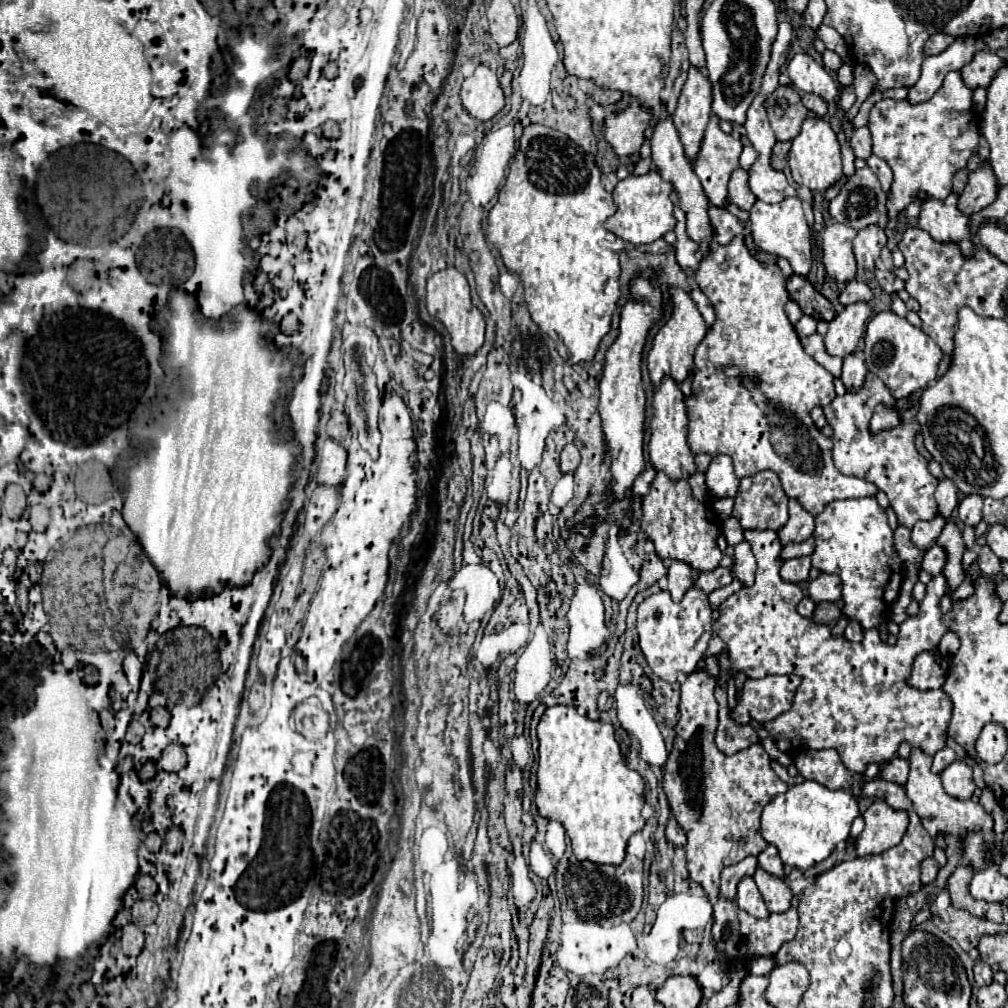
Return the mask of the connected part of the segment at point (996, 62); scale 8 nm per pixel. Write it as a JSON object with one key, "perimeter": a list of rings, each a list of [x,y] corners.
{"perimeter":[[[981,50],[979,54],[975,54],[975,58],[967,66],[963,66],[961,70],[963,82],[971,90],[987,88],[987,82],[991,82],[991,74],[995,74],[999,66],[1003,66],[1003,60],[997,54],[989,50]]]}

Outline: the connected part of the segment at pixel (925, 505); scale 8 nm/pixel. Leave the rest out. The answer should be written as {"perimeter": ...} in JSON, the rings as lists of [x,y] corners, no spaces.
{"perimeter":[[[867,374],[861,390],[845,392],[843,396],[835,398],[829,406],[823,408],[827,424],[833,428],[833,460],[841,474],[857,476],[863,480],[873,482],[881,492],[889,496],[889,504],[897,514],[897,520],[905,528],[913,528],[919,520],[933,520],[937,512],[935,502],[935,488],[939,480],[931,476],[927,468],[927,460],[915,448],[915,436],[919,434],[917,410],[919,398],[909,396],[909,406],[899,412],[901,424],[895,428],[887,428],[881,432],[871,432],[871,416],[877,404],[885,404],[887,408],[895,406],[895,398],[883,384],[883,380],[875,374]]]}

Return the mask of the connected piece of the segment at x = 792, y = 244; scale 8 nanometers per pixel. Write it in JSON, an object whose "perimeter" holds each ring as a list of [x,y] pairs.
{"perimeter":[[[787,196],[779,204],[765,204],[761,200],[751,208],[751,234],[757,248],[787,258],[799,276],[809,276],[811,272],[811,228],[803,216],[803,202],[797,196]]]}

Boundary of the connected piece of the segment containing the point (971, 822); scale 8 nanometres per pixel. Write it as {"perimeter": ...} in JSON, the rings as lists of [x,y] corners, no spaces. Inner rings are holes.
{"perimeter":[[[913,748],[911,752],[911,770],[909,770],[909,780],[905,784],[905,792],[907,792],[907,798],[913,802],[913,808],[915,812],[919,814],[923,826],[927,828],[927,832],[935,838],[939,832],[945,832],[945,834],[967,834],[967,832],[973,832],[973,830],[985,830],[989,832],[993,828],[993,818],[989,814],[985,814],[985,810],[971,802],[971,800],[959,800],[959,798],[953,798],[949,796],[943,786],[941,786],[941,778],[939,774],[933,774],[931,772],[931,756],[923,754],[921,750]]]}

